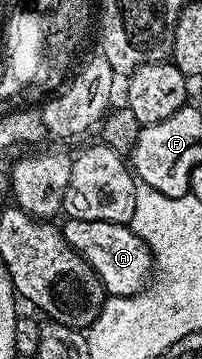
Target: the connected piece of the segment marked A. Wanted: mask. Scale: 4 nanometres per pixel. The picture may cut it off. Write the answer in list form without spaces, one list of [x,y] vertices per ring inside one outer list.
[[[68,217],[62,225],[66,243],[94,267],[100,282],[104,284],[104,292],[112,299],[131,299],[135,293],[141,292],[149,284],[154,273],[152,252],[148,245],[128,225],[118,223],[102,223],[90,219],[74,219]]]

